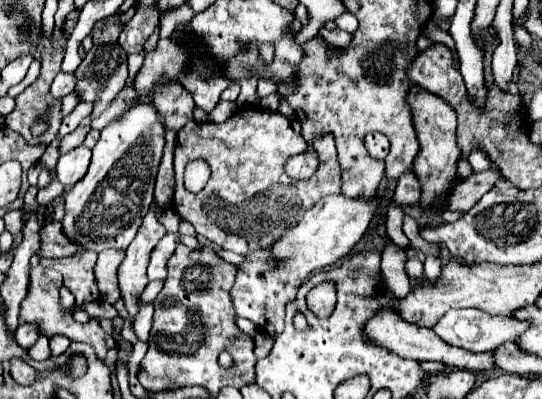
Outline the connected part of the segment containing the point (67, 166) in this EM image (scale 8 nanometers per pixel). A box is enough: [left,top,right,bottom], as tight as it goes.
[55,145,91,187]

